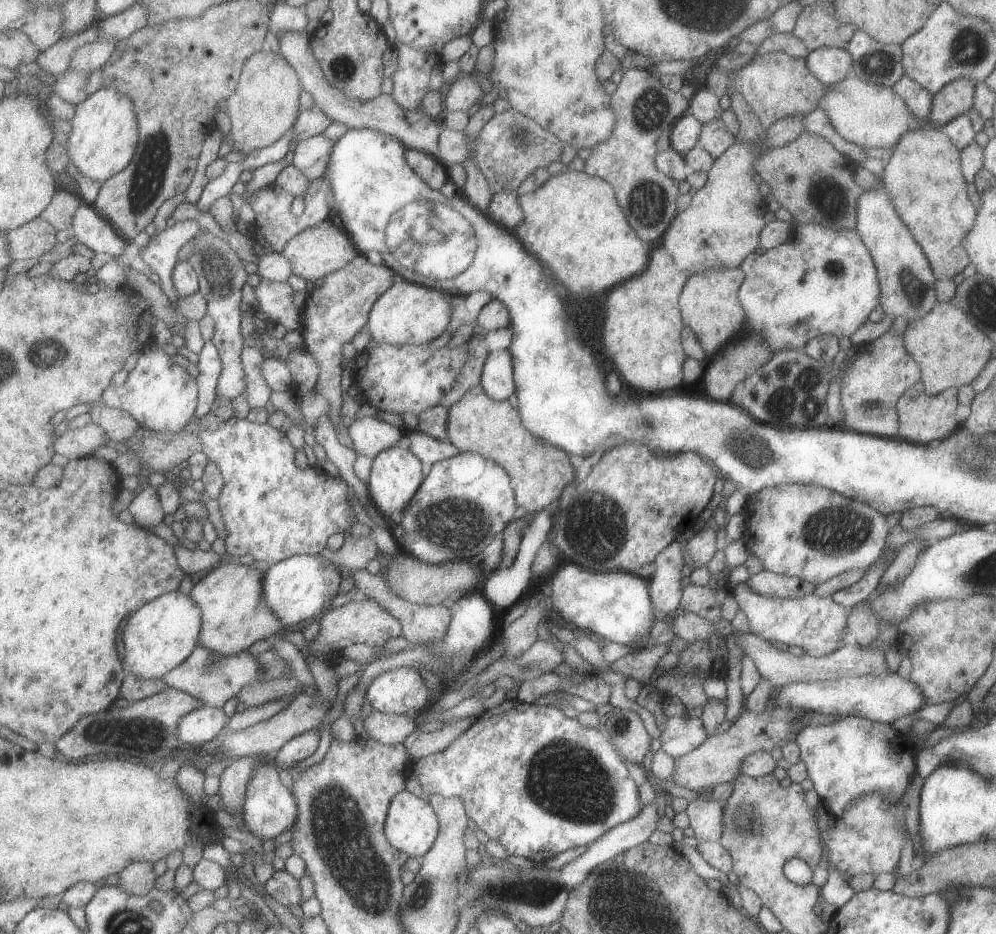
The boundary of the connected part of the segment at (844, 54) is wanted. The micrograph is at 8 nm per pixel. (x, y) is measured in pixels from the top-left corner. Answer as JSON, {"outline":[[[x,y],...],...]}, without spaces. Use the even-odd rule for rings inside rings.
{"outline":[[[820,47],[809,51],[807,67],[816,78],[825,85],[835,85],[843,81],[850,68],[852,68],[852,56],[844,48]]]}

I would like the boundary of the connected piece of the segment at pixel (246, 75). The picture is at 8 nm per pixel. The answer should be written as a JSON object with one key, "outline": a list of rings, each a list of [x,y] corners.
{"outline":[[[266,49],[252,56],[245,66],[239,89],[226,102],[226,111],[232,122],[230,132],[234,150],[250,154],[275,145],[284,138],[299,121],[300,96],[303,90],[303,78],[282,51],[276,54]]]}

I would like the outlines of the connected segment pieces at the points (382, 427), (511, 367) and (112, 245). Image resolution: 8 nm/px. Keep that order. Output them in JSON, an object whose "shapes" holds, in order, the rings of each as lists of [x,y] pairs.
{"shapes":[[[[378,417],[356,419],[350,429],[359,454],[373,459],[378,458],[385,450],[396,447],[409,433],[406,429],[392,426]]],[[[511,350],[491,351],[485,366],[483,385],[499,401],[510,398],[519,389],[515,375],[515,355]]],[[[83,204],[75,218],[73,236],[97,254],[125,259],[128,240],[94,205]]]]}

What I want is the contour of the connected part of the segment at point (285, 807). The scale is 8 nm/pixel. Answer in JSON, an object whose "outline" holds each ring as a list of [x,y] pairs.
{"outline":[[[266,763],[261,764],[256,771],[255,777],[249,784],[248,800],[243,811],[243,817],[246,819],[246,827],[260,840],[267,844],[275,840],[286,830],[293,830],[295,824],[300,818],[299,798],[294,790],[290,790],[282,782],[282,774],[276,768],[276,765]]]}

